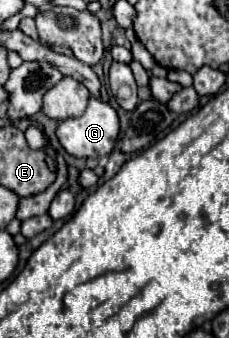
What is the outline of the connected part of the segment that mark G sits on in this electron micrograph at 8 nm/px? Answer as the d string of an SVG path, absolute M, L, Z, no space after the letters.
M89 99L89 105L81 117L65 119L57 125L57 139L63 145L63 149L73 157L103 157L109 155L115 147L115 141L119 137L119 117L117 111L101 101L101 99Z

